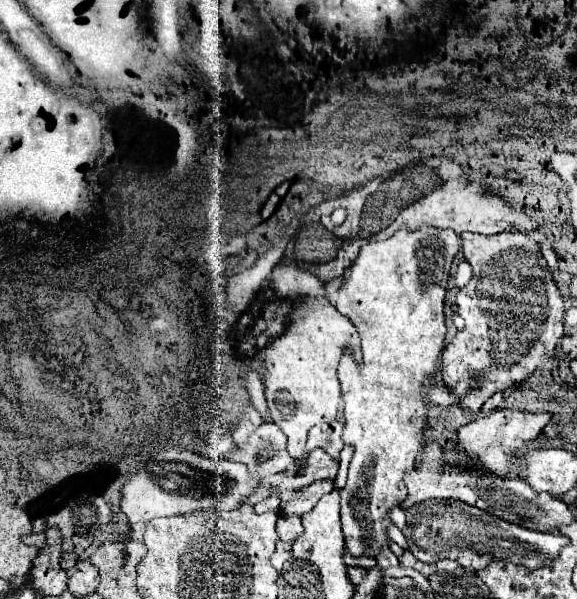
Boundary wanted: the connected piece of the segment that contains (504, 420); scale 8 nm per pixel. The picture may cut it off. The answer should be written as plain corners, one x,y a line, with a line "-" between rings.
495,410
483,418
477,418
469,424
465,424
463,428
459,428
459,446
463,448
461,452
457,452
457,462
459,464
467,464
467,466
485,466
487,470
497,470
497,474
505,474
509,472
509,468
515,464
517,460
517,450
521,446
525,446
529,440
535,440
539,436
539,432
545,428
545,424
553,418
551,412
521,412
521,410

